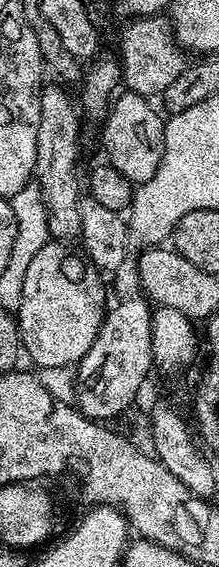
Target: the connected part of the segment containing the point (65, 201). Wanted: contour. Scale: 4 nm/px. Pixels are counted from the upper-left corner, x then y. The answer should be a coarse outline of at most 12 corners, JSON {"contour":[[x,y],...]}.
{"contour":[[61,84],[40,90],[34,181],[49,238],[82,231],[82,117]]}

